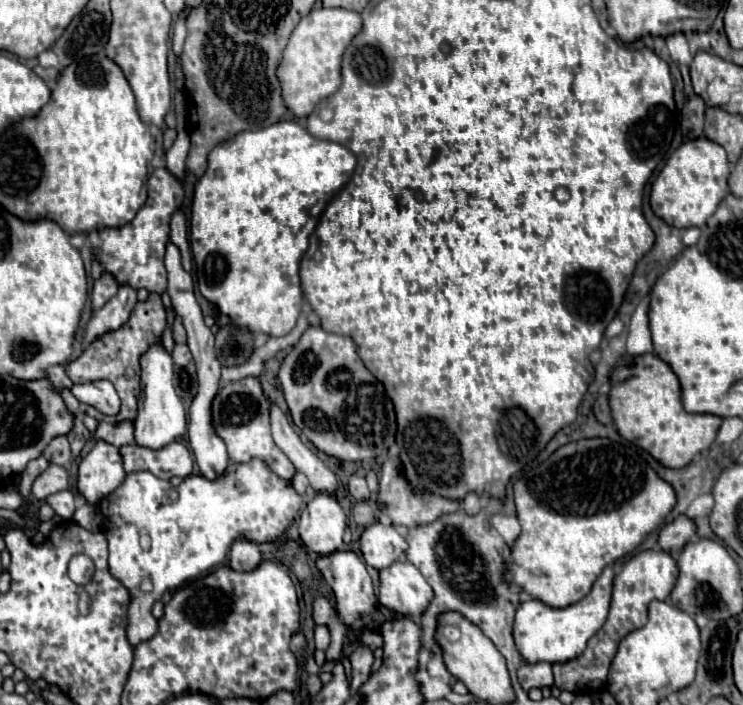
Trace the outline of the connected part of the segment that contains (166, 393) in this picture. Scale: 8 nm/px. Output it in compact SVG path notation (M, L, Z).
M162 345L152 347L140 359L142 365L142 391L138 397L138 417L134 421L134 443L146 449L162 449L186 433L186 411L172 385L172 355Z

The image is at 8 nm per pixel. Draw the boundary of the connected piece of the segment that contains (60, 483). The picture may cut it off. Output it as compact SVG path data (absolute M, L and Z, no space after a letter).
M48 465L48 469L34 481L32 495L36 499L46 499L60 489L68 489L68 471L60 465Z

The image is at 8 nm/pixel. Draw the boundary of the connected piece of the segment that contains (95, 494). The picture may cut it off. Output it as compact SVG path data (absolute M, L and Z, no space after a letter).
M98 441L80 461L78 491L88 499L88 503L96 503L100 497L112 493L124 477L126 473L122 469L120 451L106 441Z

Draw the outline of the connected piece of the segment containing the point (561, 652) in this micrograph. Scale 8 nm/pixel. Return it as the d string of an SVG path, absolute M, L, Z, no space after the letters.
M606 567L598 581L592 585L592 591L580 599L574 605L554 609L540 599L530 599L524 601L514 619L514 641L516 647L526 663L538 663L538 661L548 661L548 663L564 663L568 659L578 657L586 641L604 625L610 609L610 599L612 599L612 579L614 579L614 569Z

